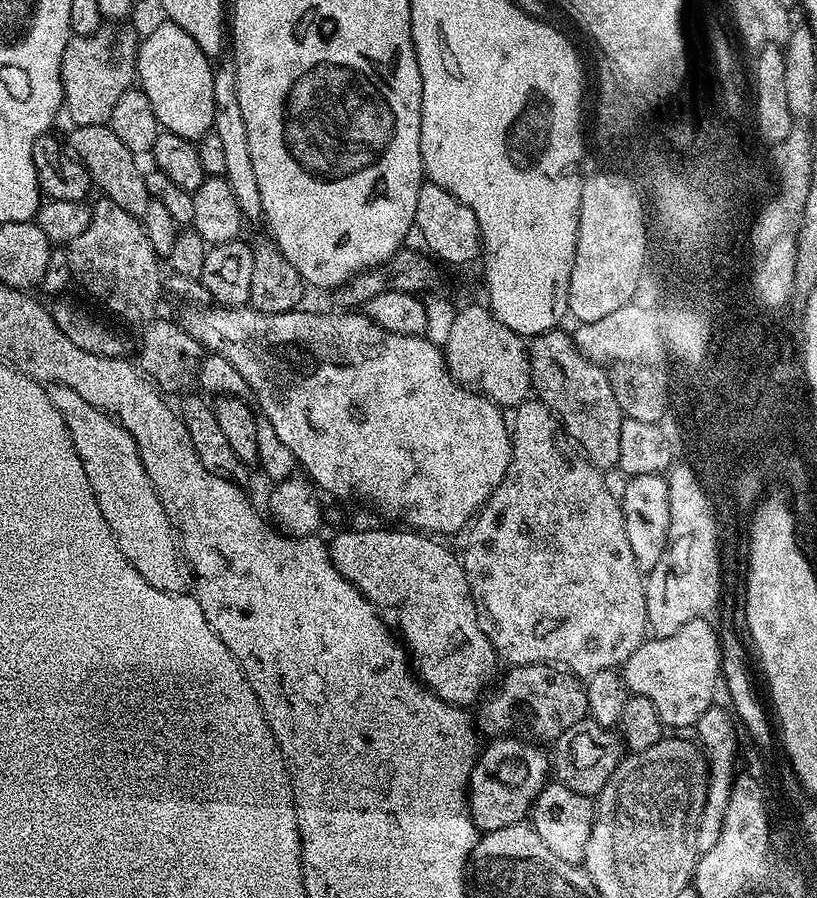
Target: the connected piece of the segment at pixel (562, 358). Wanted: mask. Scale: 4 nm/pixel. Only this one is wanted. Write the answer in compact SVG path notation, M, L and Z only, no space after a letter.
M560 331L544 332L531 341L535 395L558 417L565 433L591 463L601 470L615 469L620 462L622 422L626 419L620 411L617 389L603 368L580 353L575 339Z

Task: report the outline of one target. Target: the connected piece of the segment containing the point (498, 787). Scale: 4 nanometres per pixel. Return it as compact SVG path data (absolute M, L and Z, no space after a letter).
M496 734L492 740L492 824L523 824L529 819L533 804L550 783L550 756L536 744L519 740L516 734Z

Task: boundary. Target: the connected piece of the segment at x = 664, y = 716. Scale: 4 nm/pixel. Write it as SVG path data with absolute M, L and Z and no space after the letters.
M701 618L699 620L691 620L686 622L686 626L682 626L682 630L678 630L678 634L670 634L663 638L648 638L643 644L638 646L638 650L634 650L634 654L630 654L630 658L622 666L622 683L631 695L641 696L642 698L650 698L650 702L654 702L654 710L658 710L658 718L660 723L664 725L665 729L672 730L672 728L688 728L691 729L702 718L702 714L706 714L706 710L713 707L716 696L716 684L721 683L722 677L720 675L720 638L717 629L711 628L708 625L707 619Z

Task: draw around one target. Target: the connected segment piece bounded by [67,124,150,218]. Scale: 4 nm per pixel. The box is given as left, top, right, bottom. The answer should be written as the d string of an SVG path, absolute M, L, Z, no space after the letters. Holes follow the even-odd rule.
M81 124L71 129L68 136L67 147L71 155L75 156L86 166L86 170L92 175L93 185L101 188L103 195L112 200L122 210L126 210L131 216L143 218L148 213L148 184L136 165L137 157L114 134L114 130L108 124ZM72 147L72 148L71 148Z

